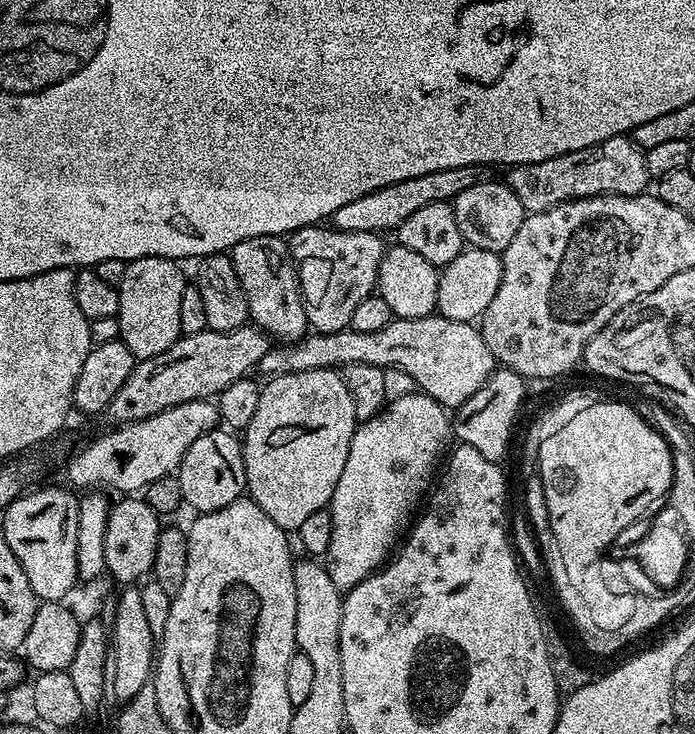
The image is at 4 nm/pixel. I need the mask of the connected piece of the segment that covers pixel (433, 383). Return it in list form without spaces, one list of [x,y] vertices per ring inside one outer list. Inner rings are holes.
[[[433,314],[426,318],[406,318],[405,320],[392,319],[382,330],[374,330],[374,334],[358,334],[351,330],[342,332],[318,332],[313,331],[303,338],[285,343],[283,346],[269,347],[266,358],[262,358],[259,366],[265,377],[285,376],[287,372],[305,372],[315,368],[335,368],[349,364],[364,363],[380,368],[401,368],[414,378],[417,389],[425,392],[430,398],[434,398],[442,407],[455,410],[474,394],[490,378],[490,374],[496,371],[498,365],[496,359],[490,354],[490,346],[482,338],[479,327],[475,323],[454,322],[450,318]]]

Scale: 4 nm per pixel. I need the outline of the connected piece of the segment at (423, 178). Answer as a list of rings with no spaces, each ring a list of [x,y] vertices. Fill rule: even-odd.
[[[467,164],[454,166],[450,170],[434,170],[430,174],[422,174],[418,178],[406,178],[402,182],[394,182],[385,188],[374,190],[362,198],[354,198],[354,202],[346,202],[330,218],[331,227],[338,232],[375,232],[383,233],[383,228],[395,230],[399,228],[414,210],[422,210],[422,206],[430,206],[430,202],[455,200],[462,190],[470,190],[470,186],[485,183],[490,172],[487,164]]]

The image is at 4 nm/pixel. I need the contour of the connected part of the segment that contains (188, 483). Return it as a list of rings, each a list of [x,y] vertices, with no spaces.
[[[217,430],[202,434],[182,458],[178,475],[184,504],[193,508],[193,513],[222,510],[230,502],[241,499],[246,492],[246,470],[244,469],[244,449],[241,441],[236,440],[231,431]]]

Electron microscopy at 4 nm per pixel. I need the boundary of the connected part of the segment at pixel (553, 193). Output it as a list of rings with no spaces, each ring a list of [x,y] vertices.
[[[627,135],[615,136],[586,150],[567,152],[558,158],[546,158],[546,162],[509,167],[506,183],[510,190],[514,190],[514,194],[518,194],[518,202],[522,202],[525,213],[528,214],[550,210],[567,200],[585,200],[591,196],[639,196],[647,189],[644,187],[650,184],[644,153],[645,149],[637,146]]]

